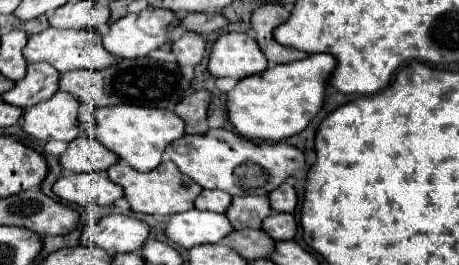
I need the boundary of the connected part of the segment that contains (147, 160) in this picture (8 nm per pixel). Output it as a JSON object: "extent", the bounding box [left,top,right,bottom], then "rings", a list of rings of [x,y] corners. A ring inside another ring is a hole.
{"extent":[81,105,185,171],"rings":[[[87,105],[81,107],[81,127],[107,149],[119,155],[119,159],[127,161],[137,171],[155,169],[167,145],[181,139],[185,135],[185,123],[173,113],[165,109],[153,107],[137,107],[137,105],[113,105],[113,107],[99,107],[91,109]]]}

